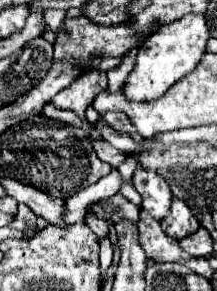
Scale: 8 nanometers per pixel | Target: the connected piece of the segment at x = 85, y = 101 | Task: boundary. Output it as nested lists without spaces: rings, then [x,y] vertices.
[[[90,69],[88,73],[80,75],[80,79],[76,79],[72,85],[68,85],[64,91],[60,91],[54,99],[52,105],[58,109],[70,109],[74,111],[78,117],[84,119],[86,109],[92,105],[94,97],[104,91],[108,85],[106,73],[104,71],[96,71]]]

